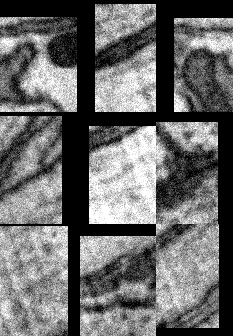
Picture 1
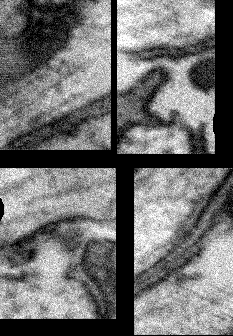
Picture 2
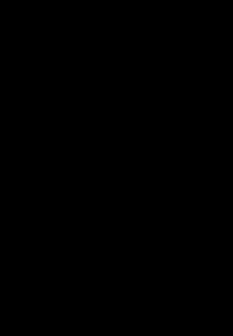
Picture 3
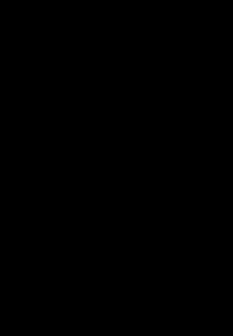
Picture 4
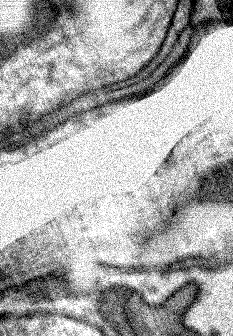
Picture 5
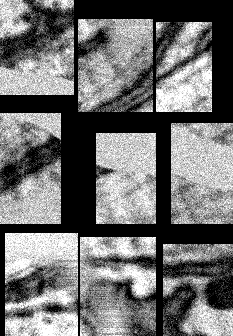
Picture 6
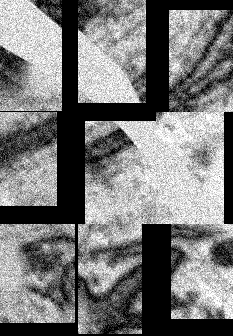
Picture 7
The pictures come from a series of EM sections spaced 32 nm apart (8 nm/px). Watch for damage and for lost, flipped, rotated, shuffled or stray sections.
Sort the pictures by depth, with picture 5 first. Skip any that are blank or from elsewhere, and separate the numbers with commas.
5, 7, 2, 1, 6

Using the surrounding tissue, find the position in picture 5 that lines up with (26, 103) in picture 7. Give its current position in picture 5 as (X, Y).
(29, 66)

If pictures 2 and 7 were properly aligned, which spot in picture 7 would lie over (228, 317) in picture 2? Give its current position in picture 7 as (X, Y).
(217, 134)

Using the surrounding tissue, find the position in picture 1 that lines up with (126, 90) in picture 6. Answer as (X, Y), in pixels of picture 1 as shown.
(186, 305)

